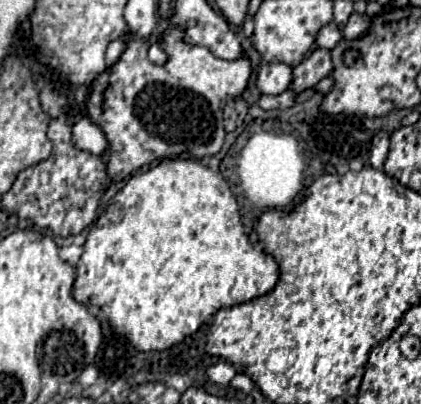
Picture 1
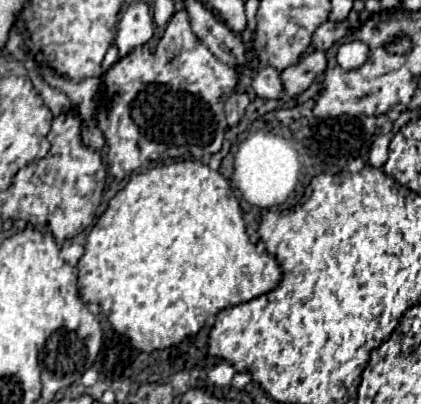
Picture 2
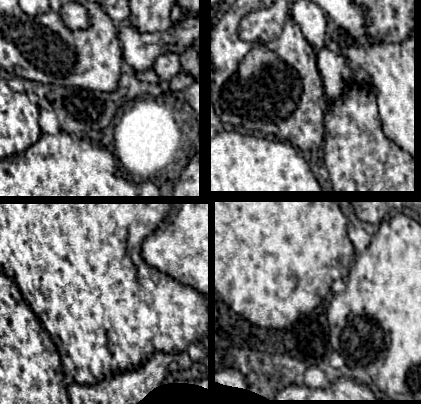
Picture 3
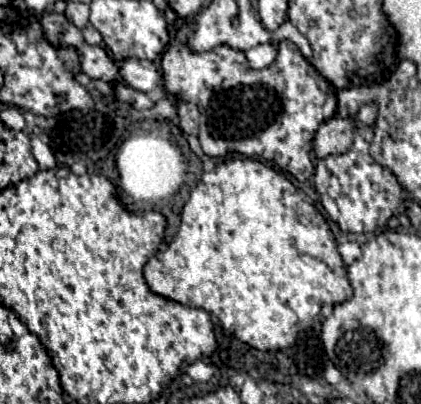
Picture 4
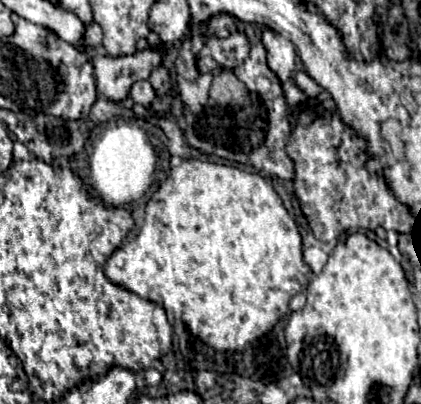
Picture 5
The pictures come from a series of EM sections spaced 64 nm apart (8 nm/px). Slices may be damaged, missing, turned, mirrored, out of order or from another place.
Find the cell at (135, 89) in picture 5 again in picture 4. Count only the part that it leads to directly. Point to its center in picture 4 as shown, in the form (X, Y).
(141, 75)

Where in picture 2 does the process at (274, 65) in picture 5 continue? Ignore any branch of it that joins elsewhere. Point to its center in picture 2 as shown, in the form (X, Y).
(135, 26)

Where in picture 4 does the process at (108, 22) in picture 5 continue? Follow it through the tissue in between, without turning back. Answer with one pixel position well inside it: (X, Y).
(133, 27)

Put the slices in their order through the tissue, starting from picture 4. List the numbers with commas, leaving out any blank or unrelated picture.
4, 1, 2, 3, 5

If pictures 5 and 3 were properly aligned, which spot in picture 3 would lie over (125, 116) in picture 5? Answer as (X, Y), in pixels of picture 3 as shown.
(155, 91)

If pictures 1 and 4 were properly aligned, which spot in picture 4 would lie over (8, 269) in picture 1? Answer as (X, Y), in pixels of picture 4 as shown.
(412, 269)

